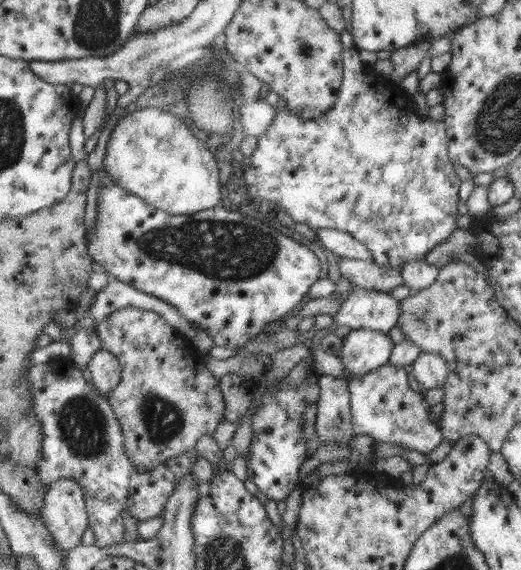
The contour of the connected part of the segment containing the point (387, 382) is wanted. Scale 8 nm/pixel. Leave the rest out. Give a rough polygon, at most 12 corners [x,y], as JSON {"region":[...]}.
{"region":[[386,363],[347,382],[355,435],[427,455],[425,390]]}

